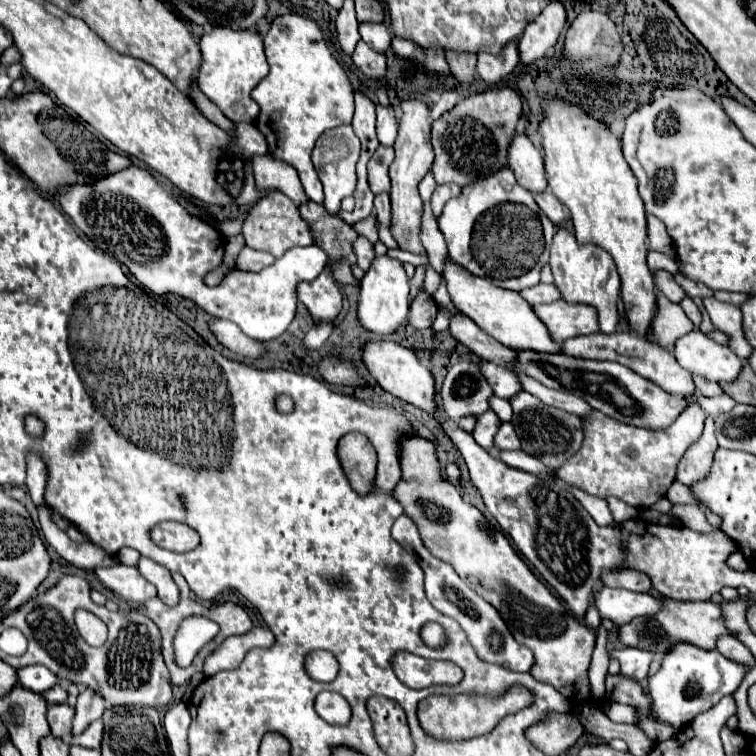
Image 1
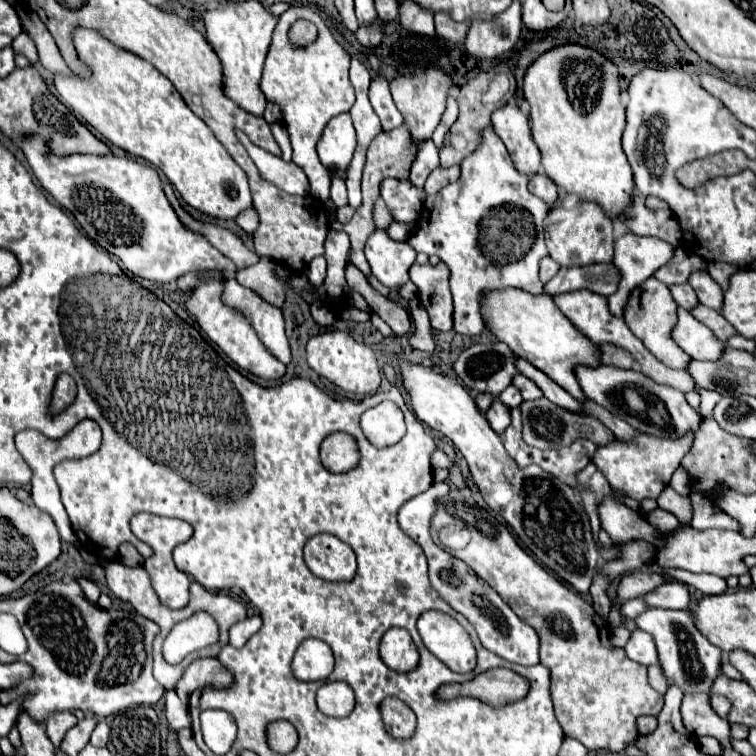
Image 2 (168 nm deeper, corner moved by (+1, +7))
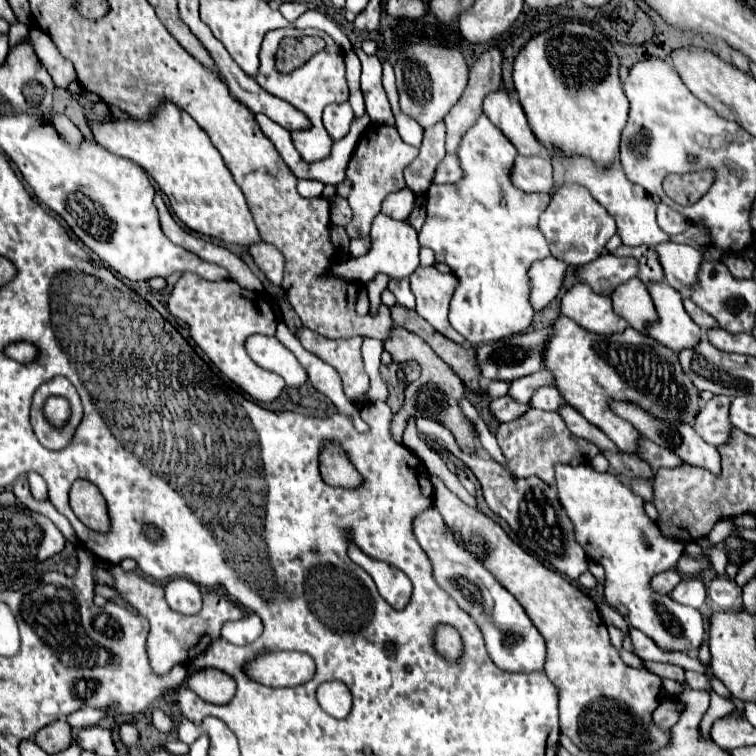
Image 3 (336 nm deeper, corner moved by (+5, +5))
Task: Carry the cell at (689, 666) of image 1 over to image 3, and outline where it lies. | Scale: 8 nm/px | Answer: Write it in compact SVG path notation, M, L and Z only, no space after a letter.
M561 464L555 474L559 500L575 524L575 534L587 556L605 568L605 600L611 606L623 602L629 608L633 628L647 634L659 648L667 652L683 652L695 656L707 640L699 610L673 602L669 596L651 592L651 576L675 568L687 542L665 538L659 526L645 514L643 500L625 484L619 484L611 472L599 474L589 464Z

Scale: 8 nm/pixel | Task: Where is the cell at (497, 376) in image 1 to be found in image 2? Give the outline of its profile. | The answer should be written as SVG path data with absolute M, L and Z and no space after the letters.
M517 374L513 378L513 384L521 390L523 394L523 400L535 400L535 398L543 398L543 392L539 390L539 386L535 386L535 382L531 382L527 376L523 374Z

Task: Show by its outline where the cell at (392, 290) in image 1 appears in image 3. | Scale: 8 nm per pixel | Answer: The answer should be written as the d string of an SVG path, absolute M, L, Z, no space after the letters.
M379 214L373 220L373 226L371 226L371 248L369 248L369 252L365 256L359 256L359 258L349 258L349 260L333 262L331 268L329 268L329 275L344 278L346 281L355 284L369 282L377 274L387 274L389 278L403 280L417 266L419 266L417 232L409 224L405 224L405 220L391 220L389 216Z

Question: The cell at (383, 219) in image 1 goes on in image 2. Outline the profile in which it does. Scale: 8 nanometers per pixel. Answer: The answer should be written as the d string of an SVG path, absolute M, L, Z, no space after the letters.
M387 178L381 182L381 198L387 202L393 218L403 224L413 224L423 200L425 200L425 190L413 186L409 180L395 180Z

